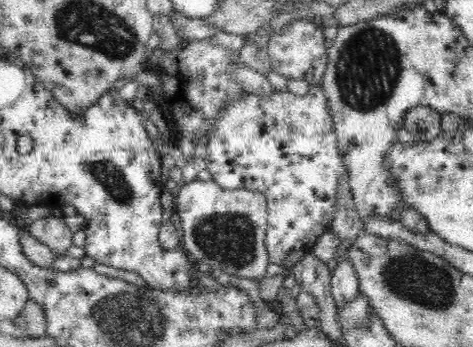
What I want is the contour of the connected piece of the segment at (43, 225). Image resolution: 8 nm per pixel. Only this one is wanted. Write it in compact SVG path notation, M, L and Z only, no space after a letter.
M45 217L26 225L26 230L42 244L48 245L57 256L72 246L73 232L62 218Z

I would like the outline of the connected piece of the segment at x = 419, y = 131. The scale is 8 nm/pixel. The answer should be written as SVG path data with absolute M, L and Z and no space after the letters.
M414 106L406 110L402 129L414 141L430 140L442 132L440 114L437 110L427 106Z

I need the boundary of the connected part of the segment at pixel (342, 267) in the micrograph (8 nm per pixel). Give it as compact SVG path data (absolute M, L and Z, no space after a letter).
M344 258L342 263L338 263L331 277L331 296L334 305L340 310L348 301L358 298L359 281L356 269L348 259Z

